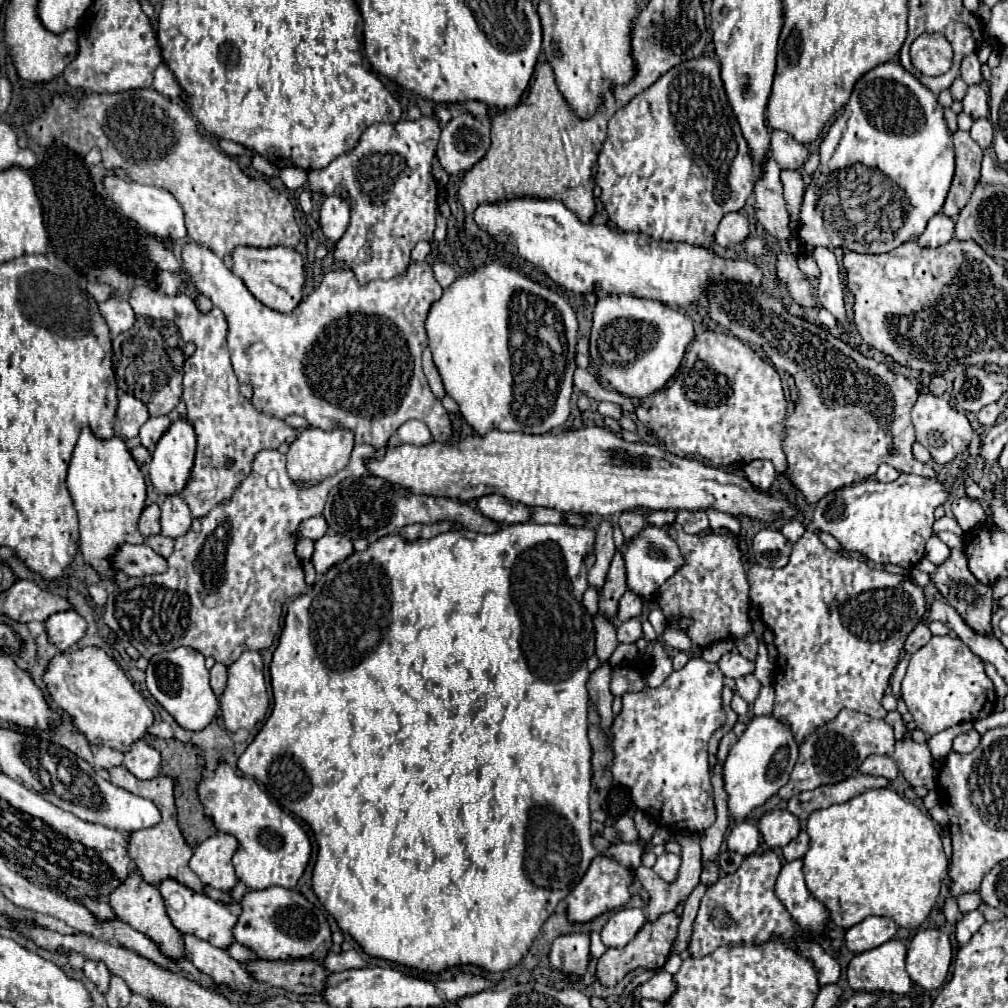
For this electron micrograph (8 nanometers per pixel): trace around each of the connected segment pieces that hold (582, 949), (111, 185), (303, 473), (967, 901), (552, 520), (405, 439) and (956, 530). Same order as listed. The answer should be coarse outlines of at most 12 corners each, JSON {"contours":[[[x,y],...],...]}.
{"contours":[[[562,934],[552,942],[550,966],[582,976],[590,934]],[[108,176],[104,188],[146,232],[186,238],[170,192]],[[306,428],[286,454],[306,486],[340,472],[354,432]],[[978,890],[958,896],[962,912],[976,910],[980,906]],[[532,508],[540,524],[566,524],[564,514],[550,508]],[[408,420],[390,438],[392,446],[432,442],[430,430],[420,420]],[[952,516],[934,522],[934,532],[948,530],[962,534],[960,524]]]}

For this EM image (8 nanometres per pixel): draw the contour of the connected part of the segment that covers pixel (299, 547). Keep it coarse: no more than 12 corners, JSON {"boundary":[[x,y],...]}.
{"boundary":[[300,536],[296,542],[296,556],[310,560],[314,542]]}

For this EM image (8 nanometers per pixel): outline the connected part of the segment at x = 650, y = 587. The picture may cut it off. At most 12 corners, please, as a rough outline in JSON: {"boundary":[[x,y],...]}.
{"boundary":[[646,524],[624,550],[628,588],[654,596],[684,562],[666,528]]}

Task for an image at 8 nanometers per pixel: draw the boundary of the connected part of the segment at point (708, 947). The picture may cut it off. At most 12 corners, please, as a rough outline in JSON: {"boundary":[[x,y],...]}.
{"boundary":[[776,852],[748,856],[702,898],[690,952],[760,944],[796,924]]}

